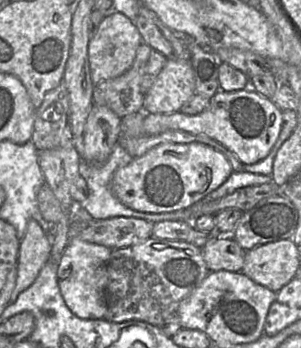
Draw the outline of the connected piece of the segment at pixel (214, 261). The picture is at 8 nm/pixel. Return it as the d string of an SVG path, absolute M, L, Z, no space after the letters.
M230 236L212 238L201 248L209 271L240 272L246 251Z

